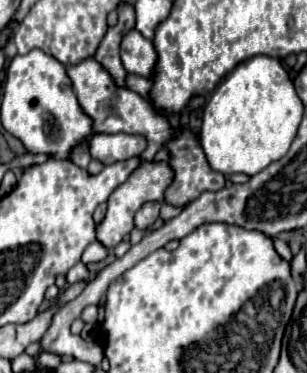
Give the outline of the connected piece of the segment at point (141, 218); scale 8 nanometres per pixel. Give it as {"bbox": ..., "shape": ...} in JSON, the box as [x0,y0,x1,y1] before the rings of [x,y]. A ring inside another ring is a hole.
{"bbox":[135,202,161,230],"shape":[[[148,202],[148,204],[144,204],[135,214],[135,227],[140,228],[140,230],[146,230],[156,218],[159,218],[160,209],[161,203],[159,202]]]}

